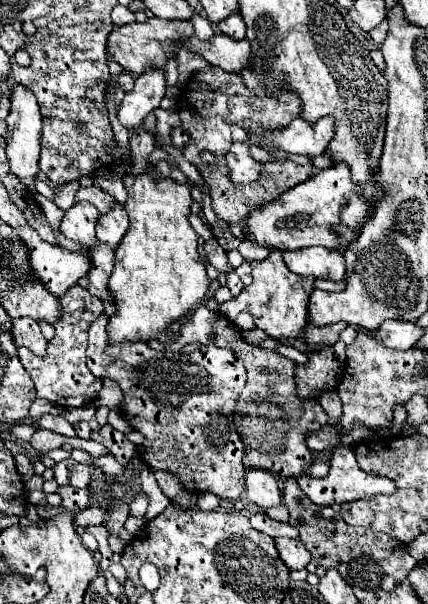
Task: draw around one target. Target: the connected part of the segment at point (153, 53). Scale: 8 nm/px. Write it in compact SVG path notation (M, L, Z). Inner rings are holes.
M151 17L145 23L129 23L113 29L107 41L107 51L117 63L123 65L125 71L141 75L147 67L163 69L169 57L177 53L179 41L187 41L189 35L193 35L191 21L165 21L159 17Z

